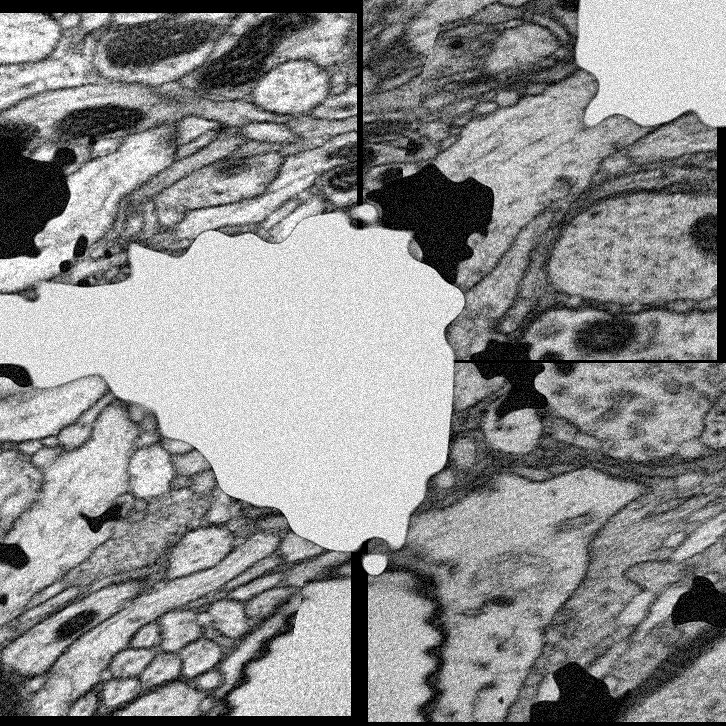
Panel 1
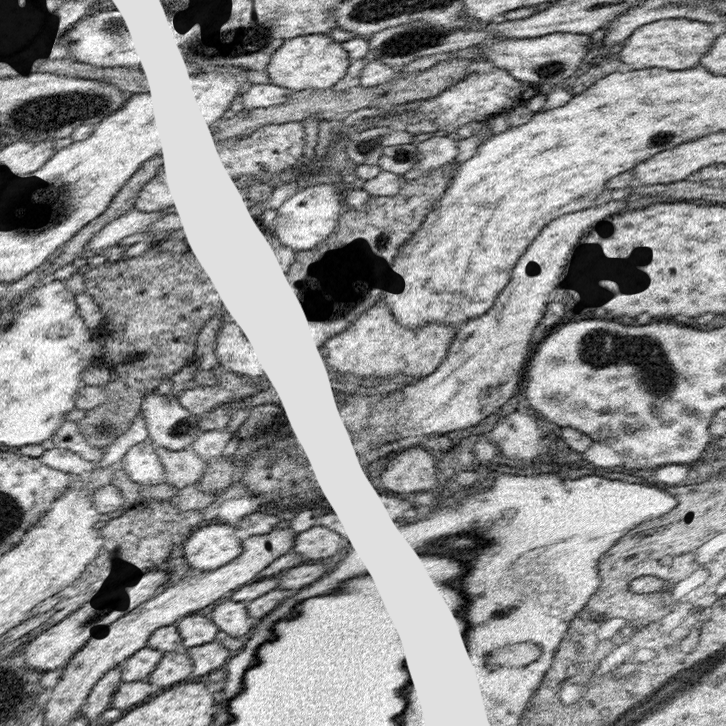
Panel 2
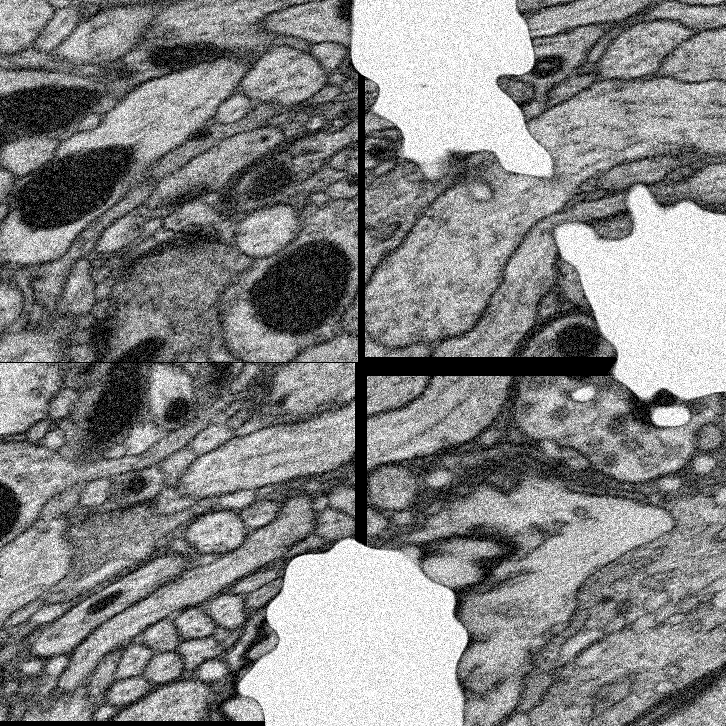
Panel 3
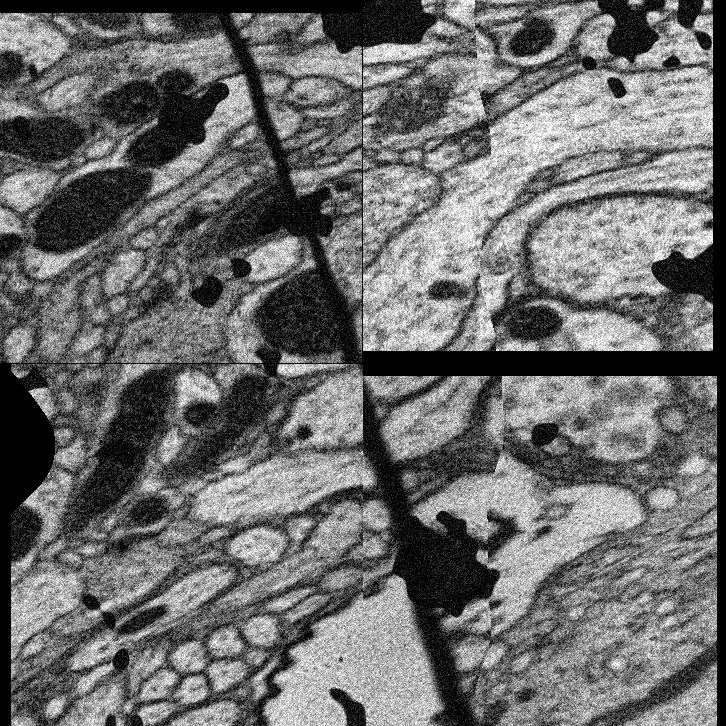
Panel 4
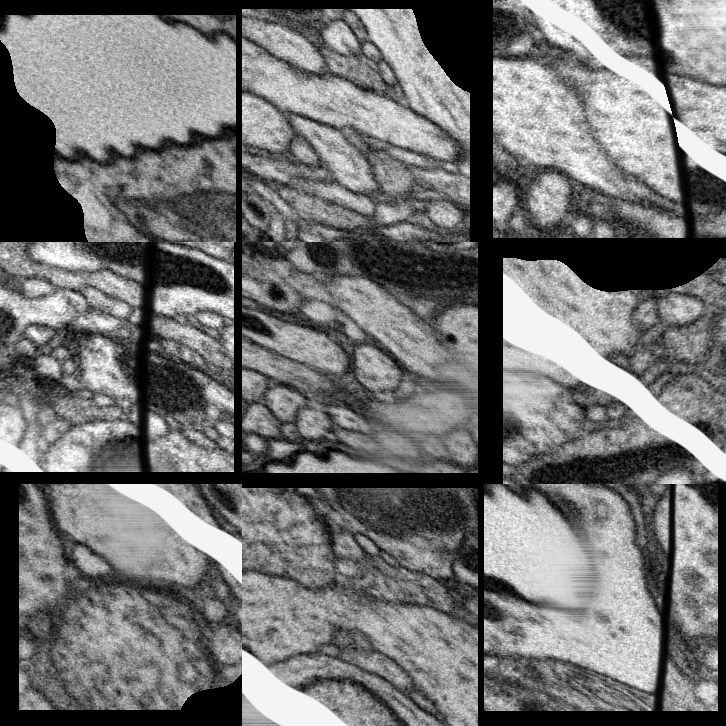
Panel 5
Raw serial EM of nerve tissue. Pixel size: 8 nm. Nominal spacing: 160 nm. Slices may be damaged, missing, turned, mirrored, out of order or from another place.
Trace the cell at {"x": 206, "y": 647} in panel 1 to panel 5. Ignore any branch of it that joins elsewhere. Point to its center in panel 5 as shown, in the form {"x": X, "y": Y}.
{"x": 258, "y": 419}

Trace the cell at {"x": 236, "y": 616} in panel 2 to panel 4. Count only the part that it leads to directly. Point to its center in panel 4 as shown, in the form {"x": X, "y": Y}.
{"x": 262, "y": 630}

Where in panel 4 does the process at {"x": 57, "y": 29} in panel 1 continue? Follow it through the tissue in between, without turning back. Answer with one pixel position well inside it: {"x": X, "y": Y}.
{"x": 16, "y": 46}

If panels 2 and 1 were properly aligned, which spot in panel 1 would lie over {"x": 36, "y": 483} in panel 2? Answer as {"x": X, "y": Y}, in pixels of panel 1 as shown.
{"x": 30, "y": 483}

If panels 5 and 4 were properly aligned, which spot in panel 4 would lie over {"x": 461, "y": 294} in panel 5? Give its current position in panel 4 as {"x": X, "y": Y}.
{"x": 254, "y": 425}

